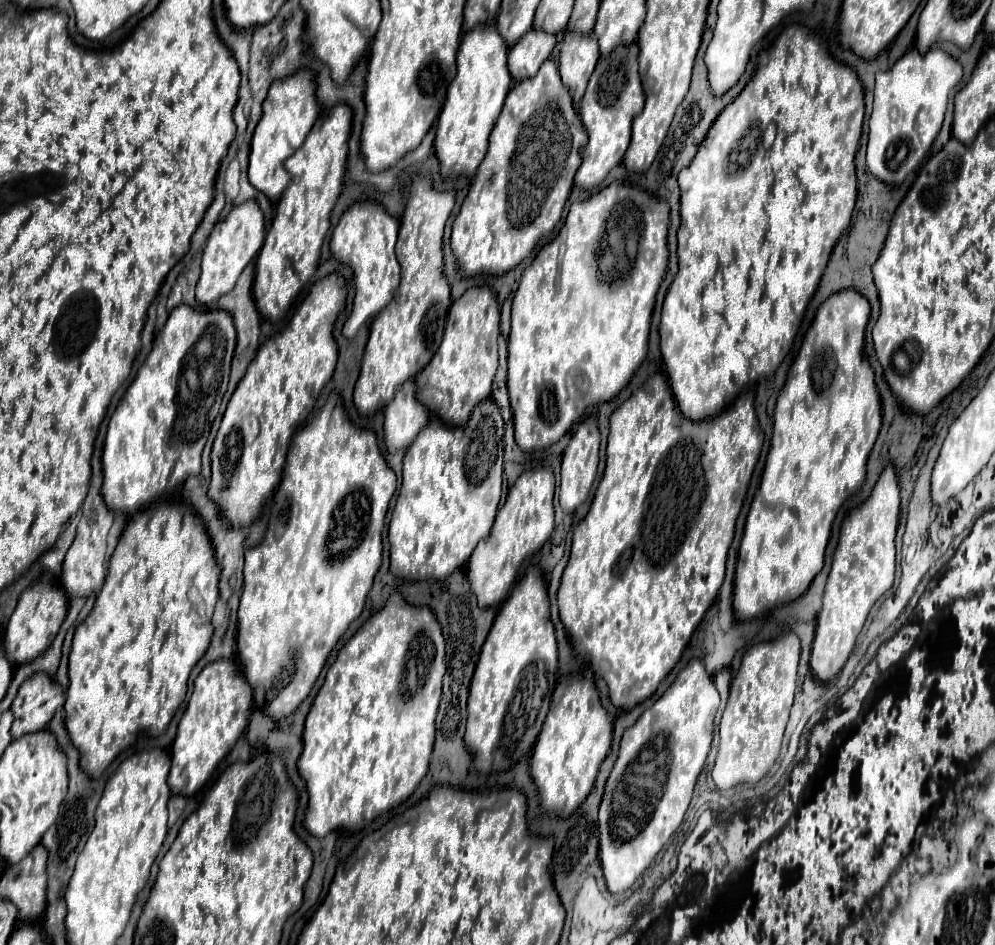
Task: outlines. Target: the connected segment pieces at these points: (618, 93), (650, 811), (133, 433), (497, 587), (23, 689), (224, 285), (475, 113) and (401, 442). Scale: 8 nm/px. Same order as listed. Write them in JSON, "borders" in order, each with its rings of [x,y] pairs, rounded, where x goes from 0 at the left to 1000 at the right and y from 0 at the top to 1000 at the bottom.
{"borders":[[[[619,49],[609,61],[603,61],[591,87],[589,99],[583,108],[585,131],[591,142],[591,154],[585,161],[585,176],[579,182],[579,197],[597,199],[611,182],[621,176],[633,154],[635,129],[643,123],[647,112],[647,97],[641,78],[641,49]]],[[[695,696],[691,705],[679,715],[675,726],[639,762],[635,770],[627,775],[623,800],[609,828],[609,838],[603,851],[603,912],[611,942],[615,946],[631,942],[685,872],[695,847],[697,830],[714,796],[722,743],[722,730],[708,709],[708,703],[702,696]]],[[[179,324],[171,330],[165,347],[155,356],[155,364],[135,404],[123,419],[111,442],[103,480],[105,514],[103,525],[109,538],[135,544],[161,525],[173,523],[191,502],[201,499],[203,474],[209,466],[215,442],[219,440],[231,396],[231,383],[237,368],[235,337],[227,328],[193,328]]],[[[551,493],[523,502],[517,514],[513,516],[509,533],[498,544],[498,552],[492,561],[492,567],[478,578],[470,595],[470,614],[484,643],[507,637],[507,633],[515,624],[525,593],[543,582],[545,576],[553,569],[557,561],[555,527],[557,527],[557,499]]],[[[36,711],[34,715],[26,717],[12,743],[12,756],[14,756],[12,781],[18,781],[26,775],[38,775],[38,770],[46,770],[46,766],[52,762],[54,753],[62,747],[64,747],[64,734],[56,720],[52,720],[44,711]]],[[[249,212],[241,218],[235,218],[231,226],[219,235],[209,252],[209,258],[205,262],[203,271],[203,292],[197,303],[197,317],[207,324],[227,309],[231,309],[243,290],[245,281],[259,269],[265,256],[265,226],[257,212]]],[[[480,25],[472,34],[466,34],[458,59],[460,76],[448,97],[448,108],[440,125],[436,150],[436,159],[444,176],[444,186],[474,188],[480,174],[488,165],[490,144],[505,116],[507,104],[515,93],[515,80],[509,74],[509,55],[511,47],[501,36],[498,25]]],[[[414,402],[404,406],[396,417],[394,425],[388,430],[386,461],[390,476],[410,474],[420,461],[422,453],[430,449],[430,434],[418,423],[418,408]]]]}

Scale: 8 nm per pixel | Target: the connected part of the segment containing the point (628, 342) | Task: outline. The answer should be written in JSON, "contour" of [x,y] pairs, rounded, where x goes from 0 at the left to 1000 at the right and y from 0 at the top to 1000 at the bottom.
{"contour":[[[615,193],[613,197],[609,197],[595,210],[587,214],[577,214],[573,218],[573,224],[561,250],[553,258],[549,258],[539,269],[535,279],[527,286],[517,320],[515,320],[515,351],[511,358],[511,415],[513,415],[513,428],[515,428],[519,470],[527,478],[545,476],[545,474],[559,470],[573,455],[573,451],[585,440],[585,436],[591,430],[615,423],[631,406],[631,402],[635,400],[643,383],[647,381],[649,370],[651,370],[651,351],[653,351],[653,337],[655,337],[659,309],[671,288],[671,241],[673,241],[673,220],[669,212],[657,210],[641,197]]]}

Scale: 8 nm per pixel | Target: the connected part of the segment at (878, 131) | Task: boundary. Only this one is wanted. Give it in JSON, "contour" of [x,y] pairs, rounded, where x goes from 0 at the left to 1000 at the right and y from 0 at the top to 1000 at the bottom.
{"contour":[[[915,51],[892,76],[880,78],[870,176],[882,190],[907,195],[925,176],[947,135],[953,102],[965,85],[967,70],[945,51],[937,51],[929,59],[925,59],[923,51]]]}

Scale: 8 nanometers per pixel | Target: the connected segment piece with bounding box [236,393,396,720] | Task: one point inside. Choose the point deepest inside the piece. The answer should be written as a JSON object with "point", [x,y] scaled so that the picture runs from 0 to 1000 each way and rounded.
{"point":[302,629]}

